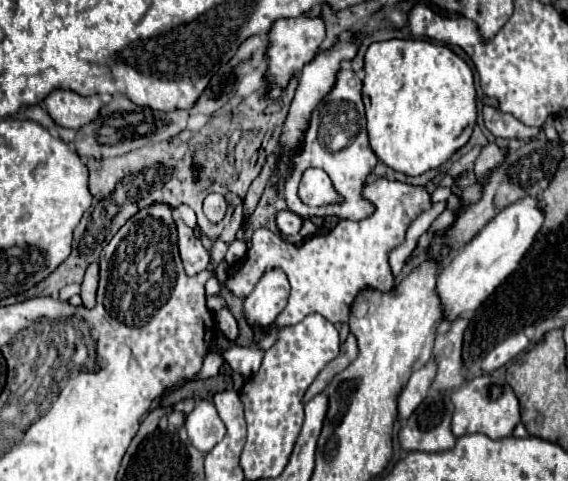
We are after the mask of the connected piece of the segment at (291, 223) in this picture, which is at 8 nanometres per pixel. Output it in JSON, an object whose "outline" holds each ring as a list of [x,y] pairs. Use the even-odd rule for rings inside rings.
{"outline":[[[281,210],[277,212],[277,228],[283,236],[295,236],[303,226],[303,216],[297,216],[295,212]]]}

